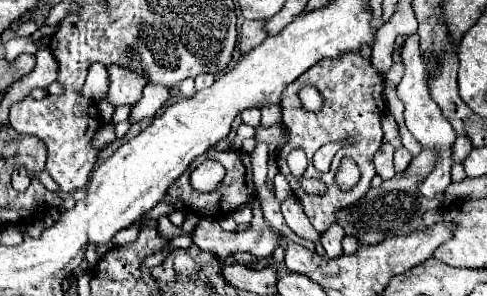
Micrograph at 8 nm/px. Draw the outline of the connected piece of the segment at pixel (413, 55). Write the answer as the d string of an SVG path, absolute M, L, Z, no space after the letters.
M412 34L406 38L404 42L404 50L402 50L402 64L404 64L404 76L398 84L398 98L406 104L404 110L404 118L406 118L406 128L414 134L414 138L420 142L422 148L432 149L438 152L438 160L436 160L436 168L432 170L432 174L420 184L420 192L426 198L434 198L438 192L444 192L446 186L450 184L450 168L452 168L451 148L456 140L456 134L450 126L450 122L446 122L446 118L442 118L442 112L438 110L438 104L430 98L428 92L428 84L426 84L426 66L422 62L420 56L420 36Z

